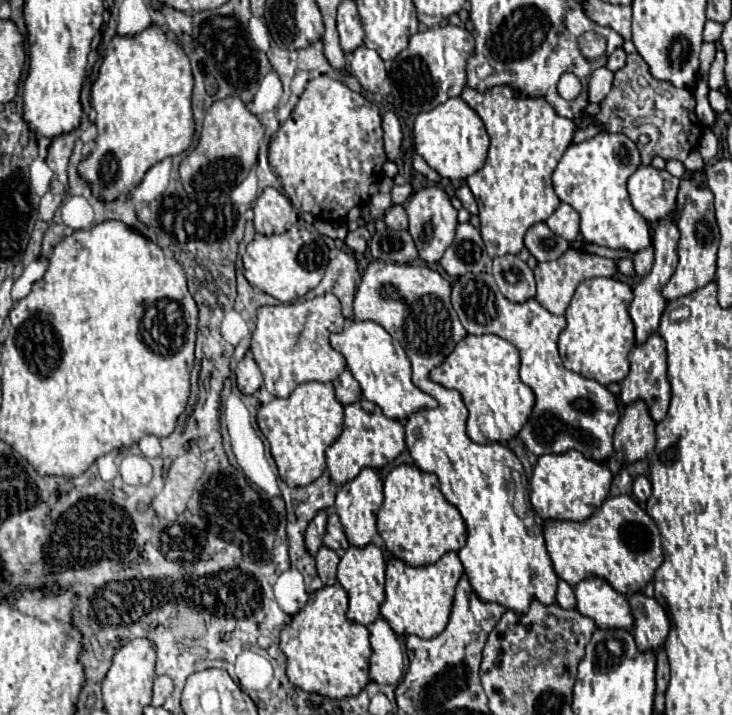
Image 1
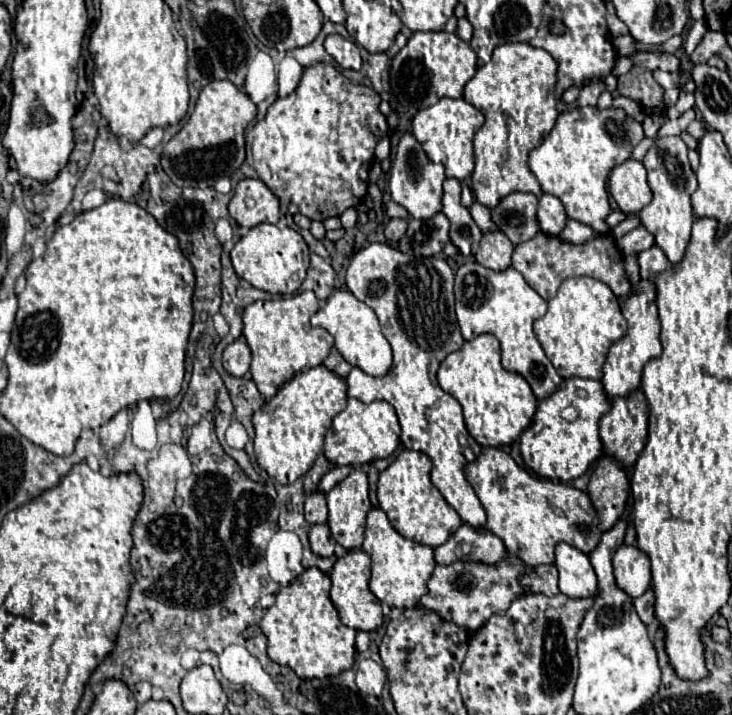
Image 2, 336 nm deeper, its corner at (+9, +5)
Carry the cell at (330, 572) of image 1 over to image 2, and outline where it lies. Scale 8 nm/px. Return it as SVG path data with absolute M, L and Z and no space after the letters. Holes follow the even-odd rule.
M319 524L313 526L309 532L309 542L311 542L311 550L313 554L321 556L321 558L331 558L335 554L335 538L329 532L327 524Z

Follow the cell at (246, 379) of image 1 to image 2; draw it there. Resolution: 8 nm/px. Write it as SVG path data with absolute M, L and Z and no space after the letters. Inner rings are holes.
M237 340L233 344L229 344L223 352L223 368L231 374L231 376L247 376L249 374L249 364L251 364L251 350L247 346L245 340Z

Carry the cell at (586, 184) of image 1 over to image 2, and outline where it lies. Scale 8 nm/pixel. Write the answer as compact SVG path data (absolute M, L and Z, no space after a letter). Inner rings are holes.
M585 106L585 108L575 108L571 112L559 114L559 120L553 128L553 132L535 148L529 152L529 168L537 176L541 188L545 194L557 196L565 212L571 220L577 220L581 224L591 226L597 234L607 234L609 224L607 216L611 214L611 204L609 204L609 194L607 194L607 176L609 172L629 160L633 148L643 140L643 128L635 120L631 120L623 110L599 110L595 106Z

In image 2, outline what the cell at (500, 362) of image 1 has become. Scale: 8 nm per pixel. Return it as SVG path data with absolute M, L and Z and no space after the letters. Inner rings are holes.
M481 334L451 352L439 366L439 386L459 400L469 434L481 446L507 446L515 442L521 432L531 424L537 410L537 398L529 384L519 374L511 374L501 366L499 340L493 334Z

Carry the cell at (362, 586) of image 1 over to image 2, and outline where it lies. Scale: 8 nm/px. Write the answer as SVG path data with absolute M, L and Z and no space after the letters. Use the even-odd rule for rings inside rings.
M349 550L345 556L337 558L333 570L331 570L331 600L339 612L339 618L345 626L351 626L355 630L373 632L383 624L383 612L381 602L377 596L369 590L369 578L371 578L371 556L363 550Z

